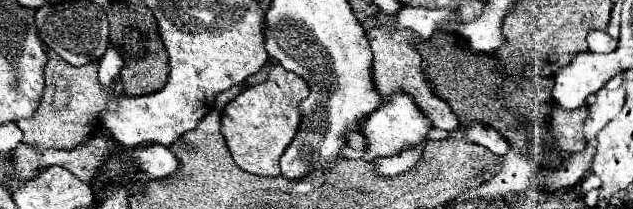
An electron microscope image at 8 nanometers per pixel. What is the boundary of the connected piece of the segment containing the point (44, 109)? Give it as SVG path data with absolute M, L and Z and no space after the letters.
M50 49L46 53L48 53L46 87L44 87L44 97L40 101L40 107L32 115L32 119L20 119L16 125L24 133L22 143L38 151L50 147L70 149L100 129L98 113L104 111L110 91L98 83L98 63L88 63L86 67L74 67L64 59L60 59L56 53L52 53Z

